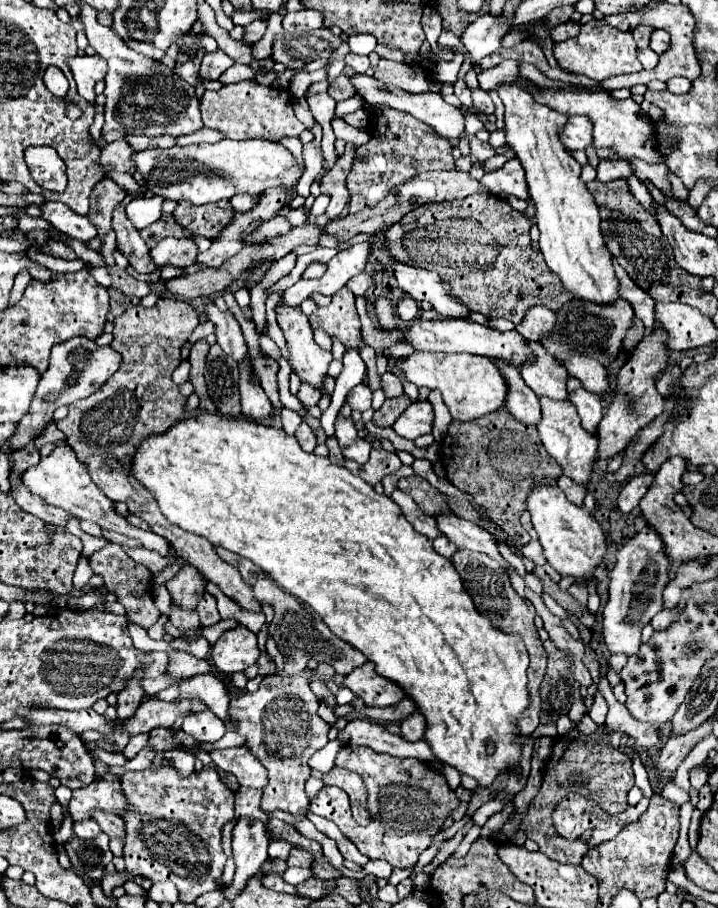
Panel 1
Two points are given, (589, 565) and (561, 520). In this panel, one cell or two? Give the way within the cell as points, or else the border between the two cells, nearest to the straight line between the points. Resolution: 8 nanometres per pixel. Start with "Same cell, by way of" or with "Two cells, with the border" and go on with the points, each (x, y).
Same cell, by way of (563, 546)

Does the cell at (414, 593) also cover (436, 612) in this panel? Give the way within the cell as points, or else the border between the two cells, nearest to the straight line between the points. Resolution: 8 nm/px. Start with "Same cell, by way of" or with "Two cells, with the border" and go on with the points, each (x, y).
Same cell, by way of (430, 597)

